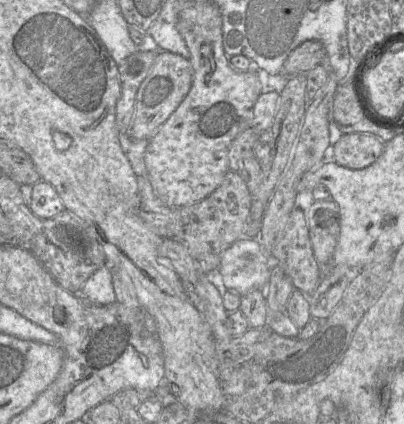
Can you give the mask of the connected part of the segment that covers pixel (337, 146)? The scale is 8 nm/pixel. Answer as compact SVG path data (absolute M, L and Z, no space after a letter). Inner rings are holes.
M343 133L333 145L333 160L349 169L363 169L378 160L385 143L371 134Z

